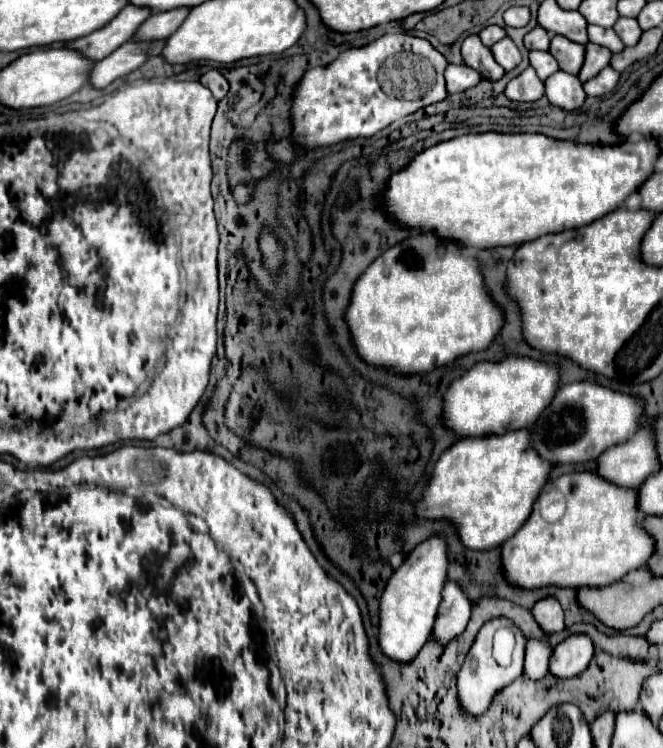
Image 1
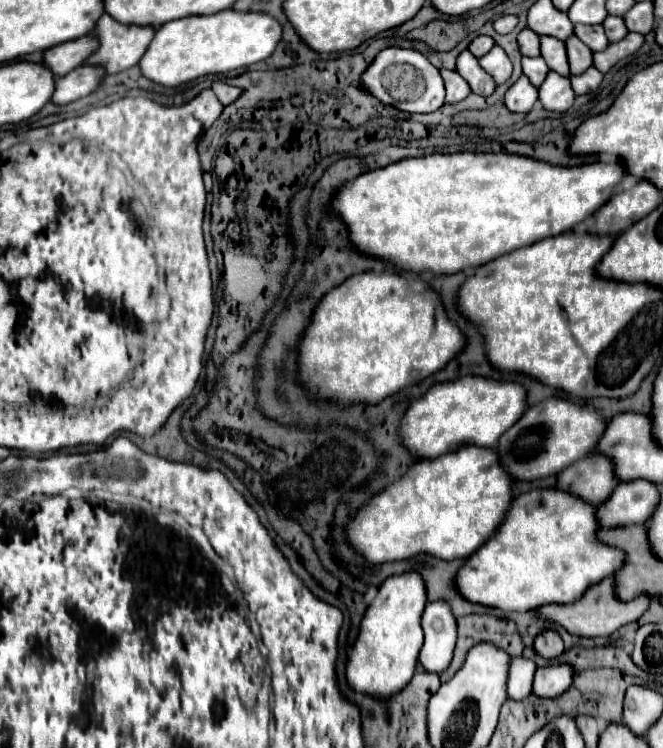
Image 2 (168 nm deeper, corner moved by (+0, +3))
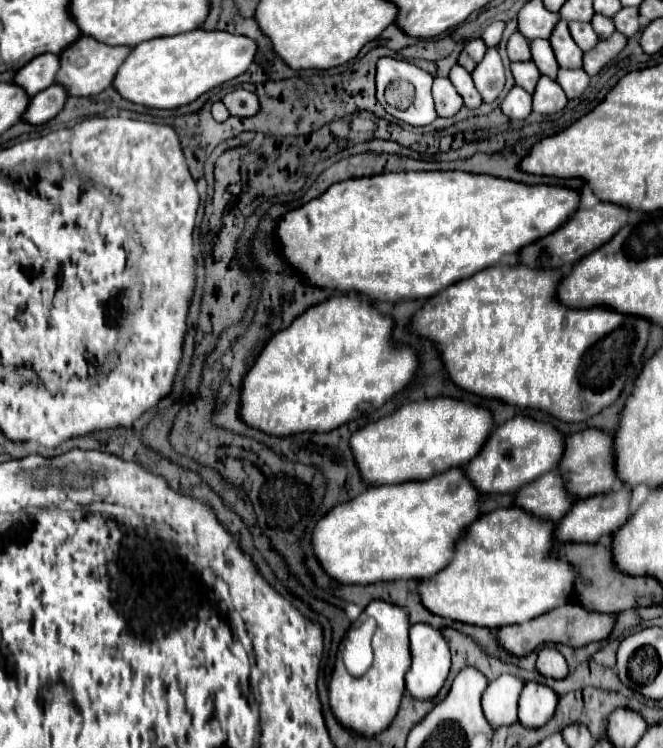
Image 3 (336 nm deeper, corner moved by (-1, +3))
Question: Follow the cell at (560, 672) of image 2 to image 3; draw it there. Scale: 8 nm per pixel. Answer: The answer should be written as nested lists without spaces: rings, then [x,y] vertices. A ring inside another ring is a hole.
[[[527,683],[519,695],[519,723],[529,729],[543,727],[555,711],[557,695],[539,683]]]

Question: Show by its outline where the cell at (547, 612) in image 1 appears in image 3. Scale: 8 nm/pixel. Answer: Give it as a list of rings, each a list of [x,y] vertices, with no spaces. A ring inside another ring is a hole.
[[[543,647],[537,657],[537,671],[543,677],[565,679],[567,677],[567,661],[555,647]]]

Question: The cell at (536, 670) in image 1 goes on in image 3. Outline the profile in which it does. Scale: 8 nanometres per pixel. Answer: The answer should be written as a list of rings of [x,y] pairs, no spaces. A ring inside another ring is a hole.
[[[501,675],[491,681],[483,693],[483,713],[493,731],[517,721],[517,701],[523,681],[513,675]]]

